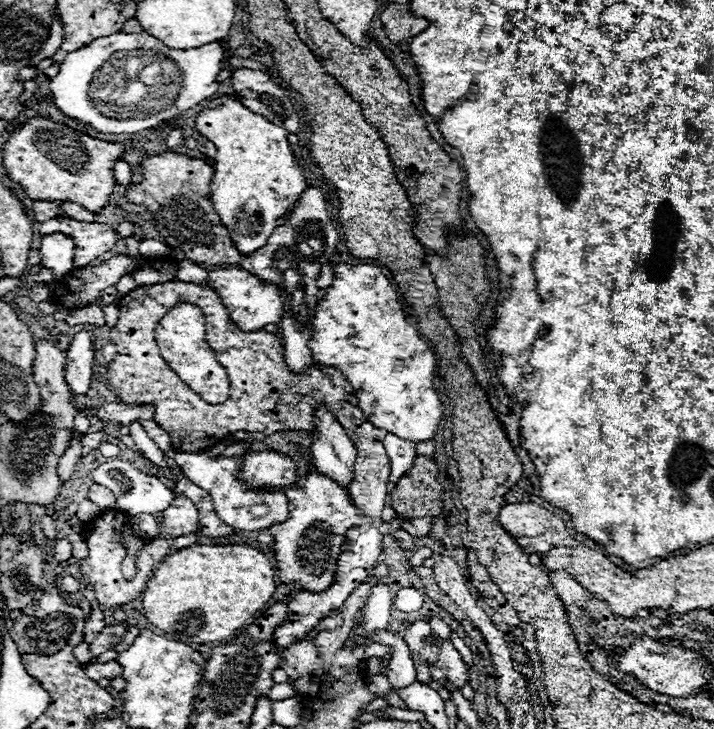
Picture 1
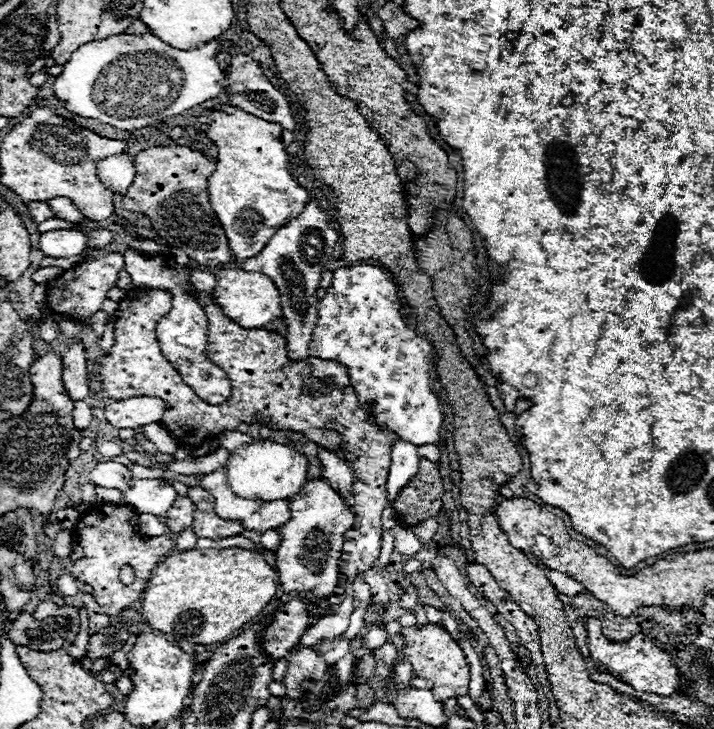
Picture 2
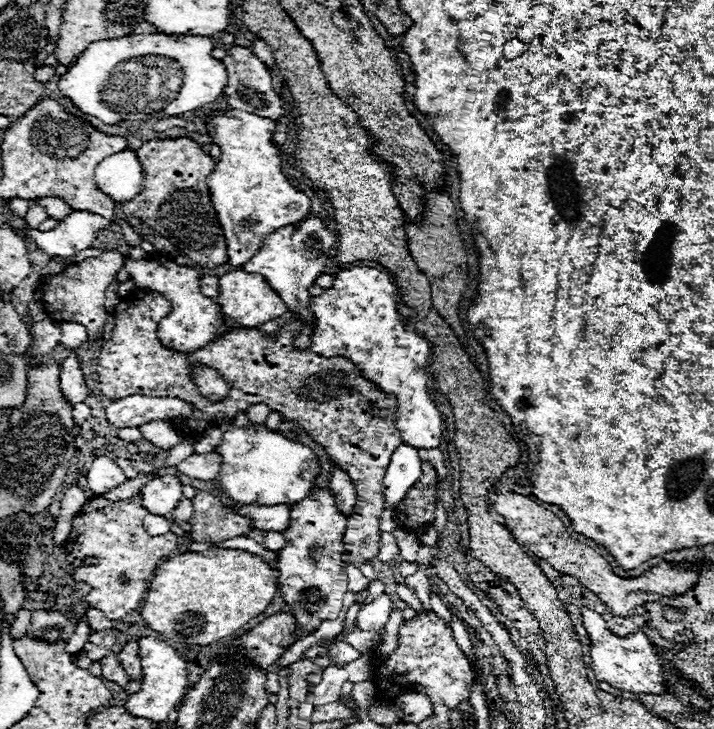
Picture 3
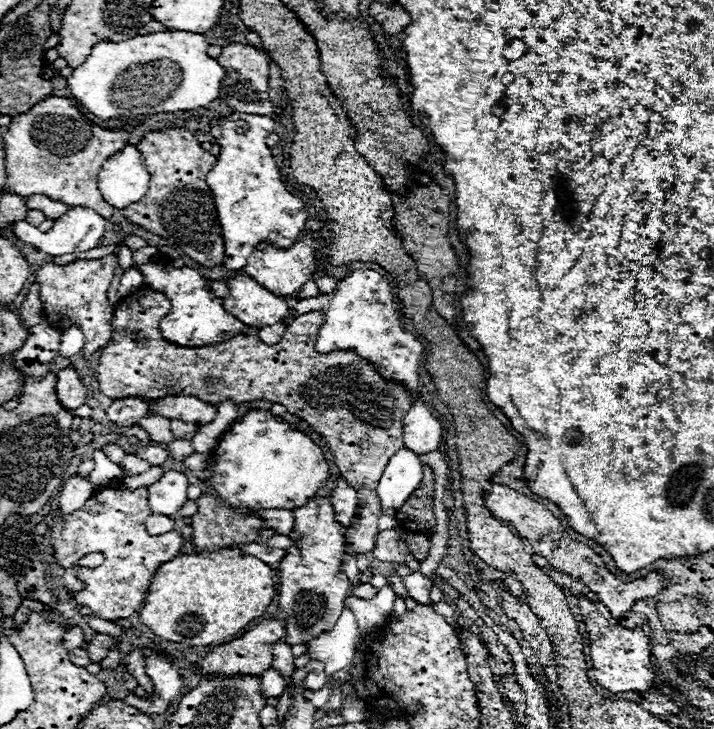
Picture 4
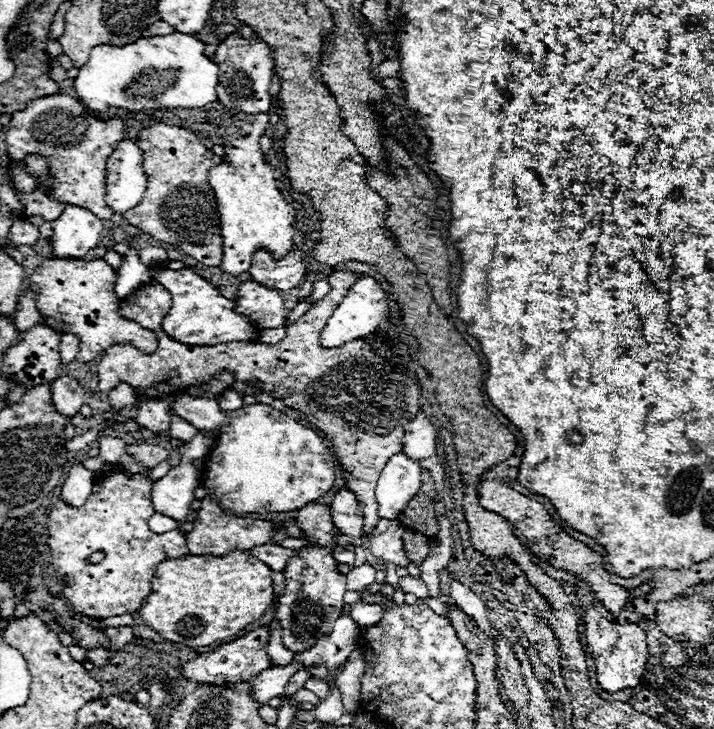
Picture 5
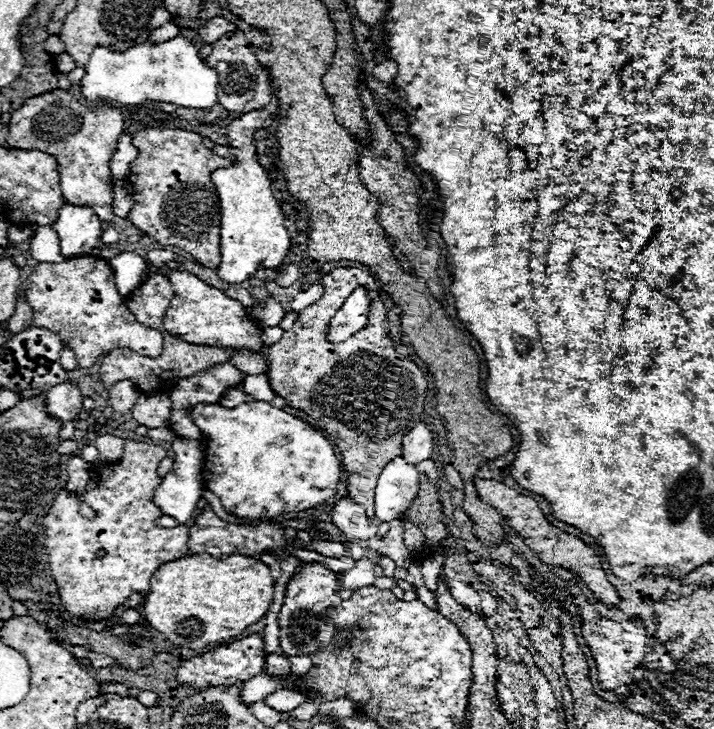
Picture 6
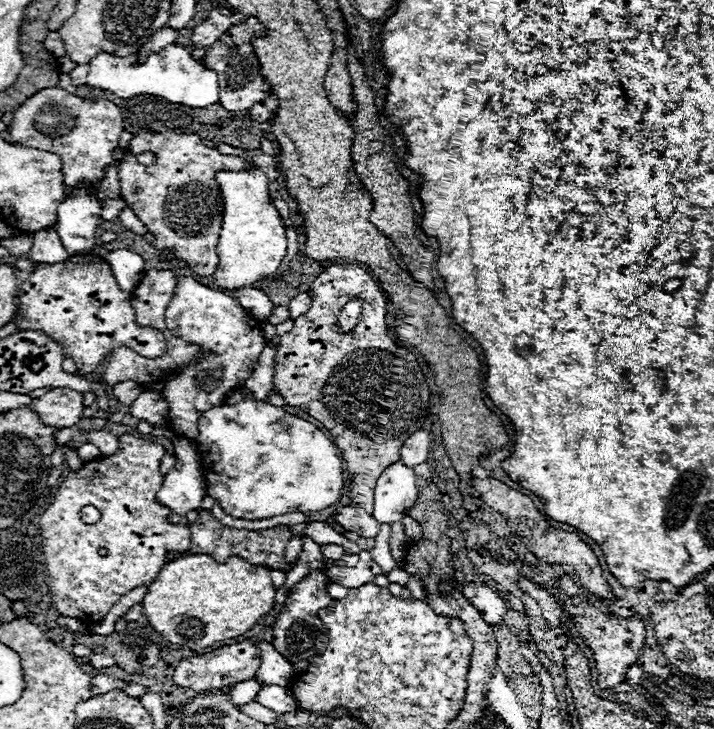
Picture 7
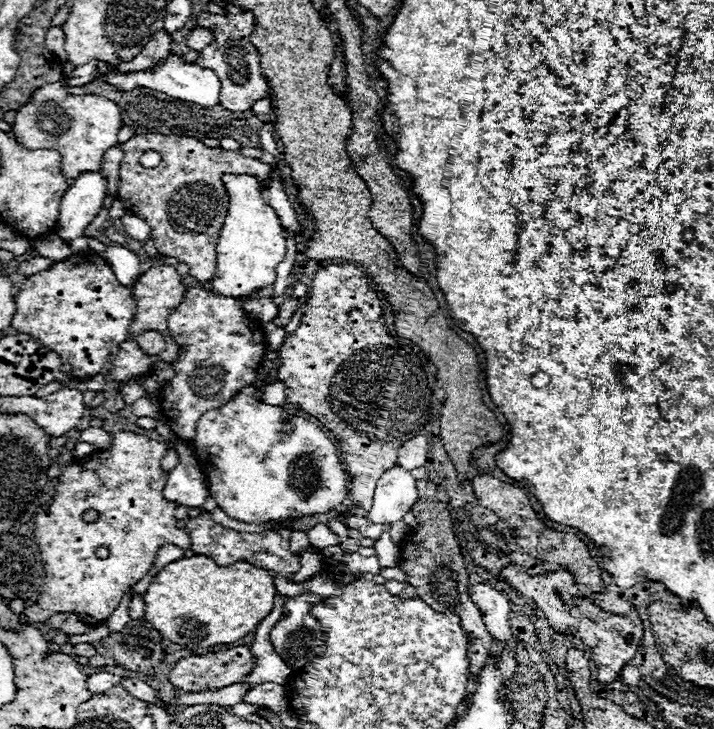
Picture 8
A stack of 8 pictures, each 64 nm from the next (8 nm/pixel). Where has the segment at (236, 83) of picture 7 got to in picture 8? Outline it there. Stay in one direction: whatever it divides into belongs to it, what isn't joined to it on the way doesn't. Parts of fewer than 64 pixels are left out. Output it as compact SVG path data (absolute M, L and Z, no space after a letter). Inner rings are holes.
M202 12L198 16L198 26L214 28L214 40L200 50L200 58L194 60L196 64L202 64L202 68L210 68L218 72L222 92L220 92L220 106L224 106L230 112L246 112L252 108L256 100L268 98L270 88L266 78L260 70L260 56L250 42L250 34L254 32L254 16L250 12L238 12L238 14L226 14L226 16L214 16L210 12Z

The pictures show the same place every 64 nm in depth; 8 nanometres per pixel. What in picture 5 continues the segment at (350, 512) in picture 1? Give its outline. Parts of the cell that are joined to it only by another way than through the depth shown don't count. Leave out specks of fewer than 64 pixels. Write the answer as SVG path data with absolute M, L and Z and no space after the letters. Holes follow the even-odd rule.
M310 502L300 510L292 512L298 528L304 532L308 540L306 548L296 550L298 554L286 562L284 568L284 590L278 596L278 612L276 618L282 626L284 646L292 652L308 650L318 638L328 636L332 632L334 620L340 616L344 606L346 592L346 576L338 572L338 562L334 558L334 548L338 528L332 522L332 510L326 504Z

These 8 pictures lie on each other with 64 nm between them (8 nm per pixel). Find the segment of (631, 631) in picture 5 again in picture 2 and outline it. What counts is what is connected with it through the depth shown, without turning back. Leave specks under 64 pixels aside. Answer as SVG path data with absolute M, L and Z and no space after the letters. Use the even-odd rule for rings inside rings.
M588 618L588 646L590 646L590 656L596 662L600 662L602 668L606 668L614 676L618 676L622 682L632 684L636 690L652 692L652 694L660 694L660 696L672 696L672 694L680 692L680 688L684 688L690 682L674 666L672 654L658 648L654 644L654 640L648 638L646 634L636 634L628 642L608 642L602 636L600 622L596 618Z

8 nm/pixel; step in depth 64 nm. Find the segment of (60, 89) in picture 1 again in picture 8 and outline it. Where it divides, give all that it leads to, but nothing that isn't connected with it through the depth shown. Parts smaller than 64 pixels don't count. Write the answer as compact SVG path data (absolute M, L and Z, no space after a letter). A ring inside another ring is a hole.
M170 54L162 66L154 66L154 70L146 70L146 72L118 72L118 64L106 64L108 72L98 76L100 80L104 80L110 86L116 86L122 92L130 92L134 88L148 88L148 90L156 90L162 92L174 100L182 100L182 102L192 102L192 104L200 104L200 106L216 106L220 100L220 80L212 70L206 70L202 66L196 66L194 62L184 62L184 56L176 56Z

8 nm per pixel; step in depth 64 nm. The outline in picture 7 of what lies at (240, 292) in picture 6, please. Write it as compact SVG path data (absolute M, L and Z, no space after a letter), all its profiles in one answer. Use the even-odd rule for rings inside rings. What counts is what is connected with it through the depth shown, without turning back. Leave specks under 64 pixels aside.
M240 288L240 290L230 292L230 296L234 296L246 310L254 312L254 316L258 316L258 320L266 318L274 306L270 302L270 298L262 290L256 290L256 288Z

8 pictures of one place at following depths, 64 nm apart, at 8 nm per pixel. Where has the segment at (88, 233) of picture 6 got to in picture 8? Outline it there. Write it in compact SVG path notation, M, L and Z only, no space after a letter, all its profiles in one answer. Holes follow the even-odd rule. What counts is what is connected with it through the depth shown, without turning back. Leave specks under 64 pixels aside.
M100 172L80 174L66 192L60 204L56 234L68 242L74 252L88 250L88 236L84 230L104 208L106 180Z

